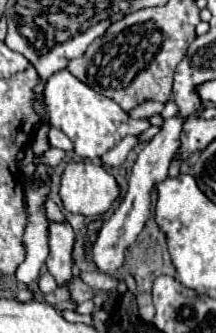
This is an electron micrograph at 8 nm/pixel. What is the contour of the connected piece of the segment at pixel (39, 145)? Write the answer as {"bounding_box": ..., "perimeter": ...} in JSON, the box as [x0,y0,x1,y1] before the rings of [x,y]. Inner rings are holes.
{"bounding_box":[32,119,48,155],"perimeter":[[[46,119],[38,125],[38,131],[36,131],[36,139],[32,141],[32,151],[36,153],[36,155],[40,155],[42,151],[46,151],[48,149],[48,139],[46,139],[46,133],[48,133],[48,123],[46,123]]]}

